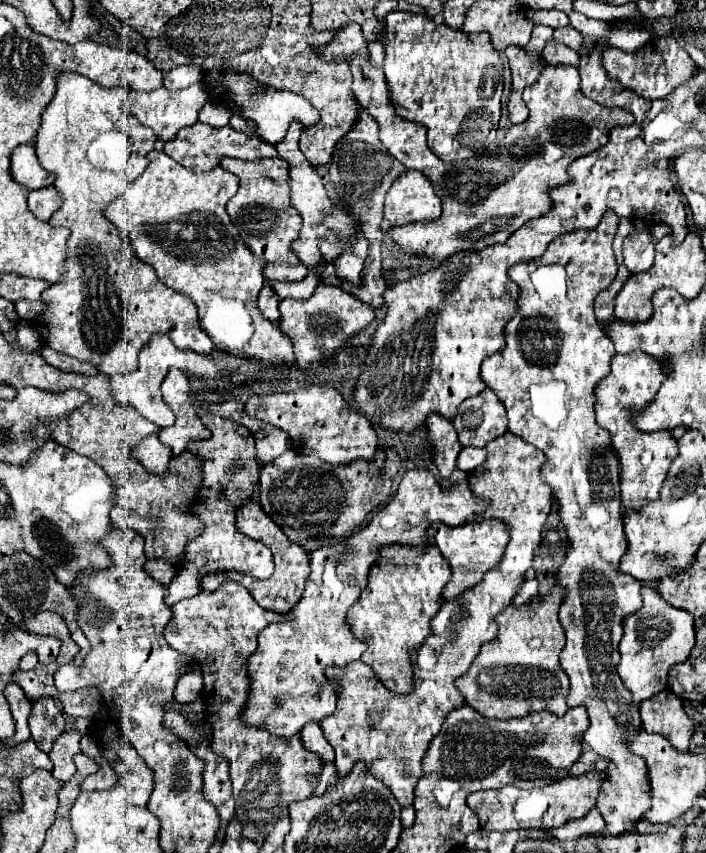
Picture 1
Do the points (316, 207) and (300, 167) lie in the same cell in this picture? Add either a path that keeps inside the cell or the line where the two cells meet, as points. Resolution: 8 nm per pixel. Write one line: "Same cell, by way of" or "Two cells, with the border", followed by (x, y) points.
Same cell, by way of (302, 190)

